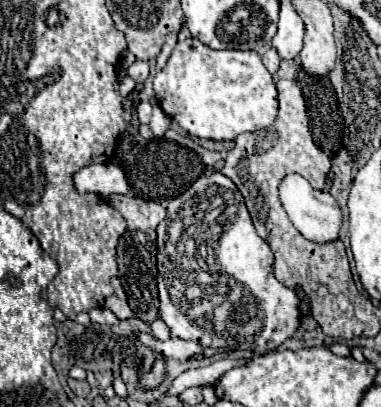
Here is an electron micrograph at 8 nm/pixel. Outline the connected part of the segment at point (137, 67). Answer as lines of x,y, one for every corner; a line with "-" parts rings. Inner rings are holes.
136,60
130,68
128,68
128,74
134,78
134,80
138,80
138,82
142,82
146,76
148,76
148,70
150,70
150,66
148,66
148,62
142,62
142,60

